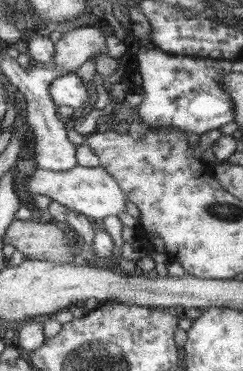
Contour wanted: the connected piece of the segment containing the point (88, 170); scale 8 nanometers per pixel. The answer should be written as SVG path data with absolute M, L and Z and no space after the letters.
M76 165L68 171L52 171L49 169L37 168L30 175L26 187L31 195L46 195L50 200L62 204L67 209L79 211L87 215L95 222L101 222L108 215L116 215L126 211L126 194L122 191L117 179L110 175L103 167L82 167Z

